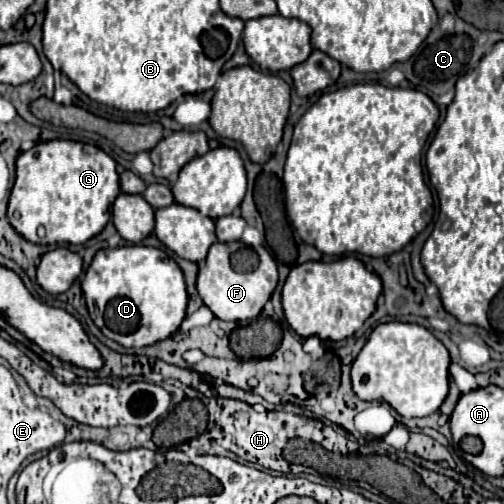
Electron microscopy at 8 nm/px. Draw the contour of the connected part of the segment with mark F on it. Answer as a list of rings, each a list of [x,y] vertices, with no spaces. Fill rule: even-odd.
[[[214,243],[208,251],[208,257],[204,259],[204,263],[200,263],[200,273],[198,273],[198,293],[204,301],[204,305],[222,321],[236,321],[236,323],[244,323],[250,319],[256,319],[260,315],[260,311],[264,309],[264,305],[268,303],[268,299],[272,297],[276,285],[278,285],[278,269],[276,269],[276,261],[270,255],[270,251],[266,247],[248,249],[244,243]],[[244,263],[254,263],[254,269],[242,269],[240,265]]]

